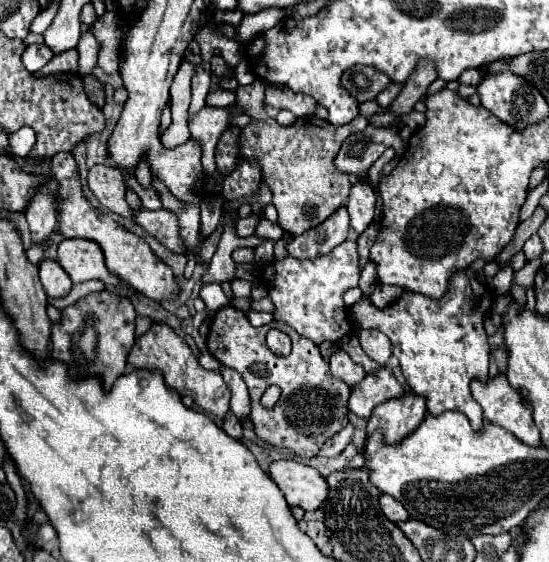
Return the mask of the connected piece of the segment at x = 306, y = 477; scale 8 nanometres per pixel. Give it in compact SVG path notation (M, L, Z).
M293 460L273 462L269 476L281 488L287 502L291 506L301 506L303 510L317 510L329 492L327 480L315 468Z

